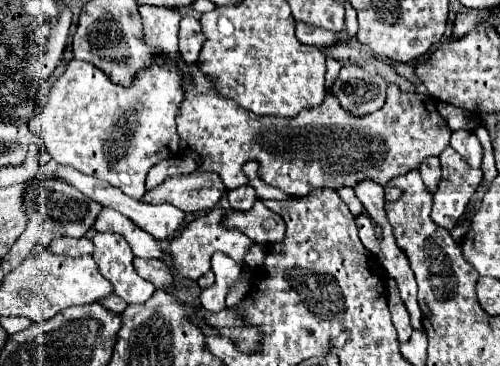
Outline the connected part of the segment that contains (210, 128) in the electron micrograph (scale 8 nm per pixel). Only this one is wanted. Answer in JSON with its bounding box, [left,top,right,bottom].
[176,62,450,196]

